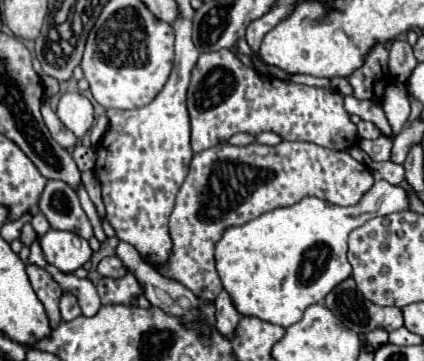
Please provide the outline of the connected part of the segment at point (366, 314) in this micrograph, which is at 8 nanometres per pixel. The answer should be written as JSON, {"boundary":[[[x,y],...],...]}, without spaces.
{"boundary":[[[349,277],[341,281],[327,297],[325,307],[349,329],[365,337],[373,329],[399,329],[403,325],[401,309],[397,307],[381,307],[363,297],[357,291],[355,281]]]}

